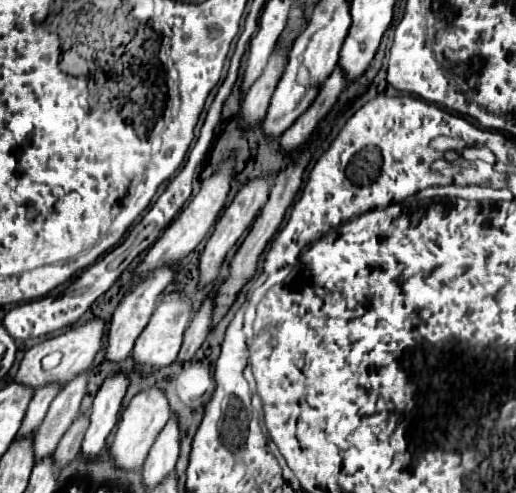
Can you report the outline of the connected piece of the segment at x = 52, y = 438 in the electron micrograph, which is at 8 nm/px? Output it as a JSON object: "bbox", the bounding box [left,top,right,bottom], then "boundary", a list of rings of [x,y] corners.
{"bbox":[34,372,88,462],"boundary":[[[84,372],[80,378],[74,378],[64,390],[60,390],[58,396],[52,400],[44,422],[34,434],[34,462],[48,458],[56,450],[60,438],[78,416],[78,408],[86,390],[86,380],[88,374]]]}

